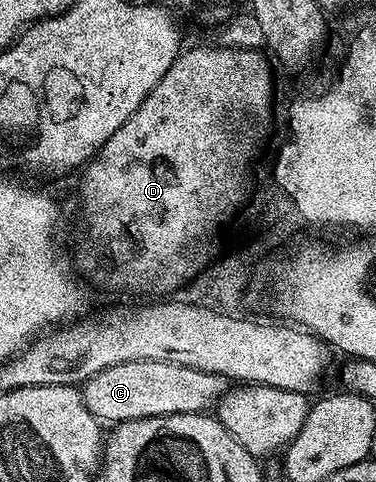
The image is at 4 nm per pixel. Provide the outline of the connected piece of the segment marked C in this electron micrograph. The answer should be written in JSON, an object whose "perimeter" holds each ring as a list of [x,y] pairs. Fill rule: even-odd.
{"perimeter":[[[126,361],[102,369],[102,373],[83,384],[82,394],[86,409],[90,409],[94,418],[115,425],[159,415],[208,413],[229,390],[229,380],[221,375],[202,373],[186,365],[174,365],[170,361]]]}

